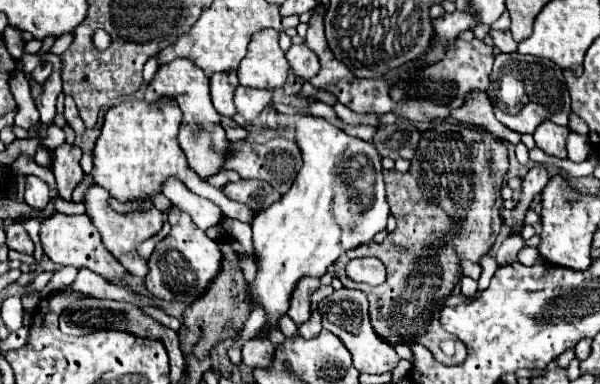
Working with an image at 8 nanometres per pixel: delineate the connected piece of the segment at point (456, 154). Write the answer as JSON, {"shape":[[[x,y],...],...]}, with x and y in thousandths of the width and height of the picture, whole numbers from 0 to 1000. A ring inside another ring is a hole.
{"shape":[[[738,313],[738,318],[725,318],[725,333],[705,344],[695,396],[685,417],[685,438],[678,448],[662,448],[662,443],[638,448],[642,490],[645,490],[645,531],[662,573],[662,594],[645,609],[642,630],[628,635],[618,625],[615,635],[602,635],[602,646],[588,646],[588,656],[575,656],[575,667],[568,667],[568,677],[562,677],[558,688],[558,708],[565,714],[575,750],[605,755],[612,766],[618,844],[635,880],[642,880],[652,896],[698,891],[725,927],[728,943],[742,953],[775,943],[778,927],[775,896],[732,849],[732,813],[738,802],[738,781],[748,771],[752,750],[765,734],[768,719],[765,682],[768,677],[798,682],[798,672],[818,651],[825,620],[835,604],[838,573],[832,563],[832,536],[838,526],[835,490],[845,438],[848,438],[845,380],[838,365],[832,365],[825,349],[812,344],[802,328],[775,333]],[[605,667],[625,667],[642,688],[645,729],[635,745],[588,734],[578,719],[575,693],[582,688],[582,677],[605,672]]]}

